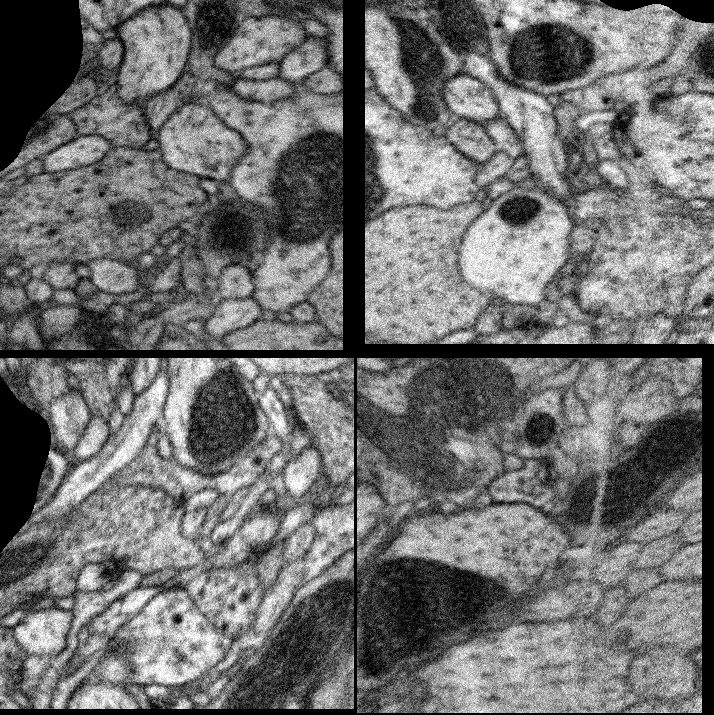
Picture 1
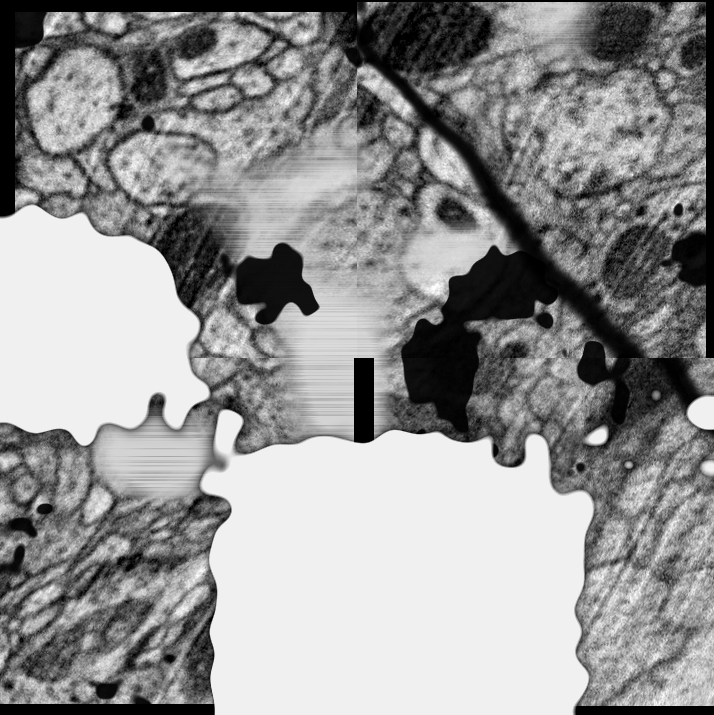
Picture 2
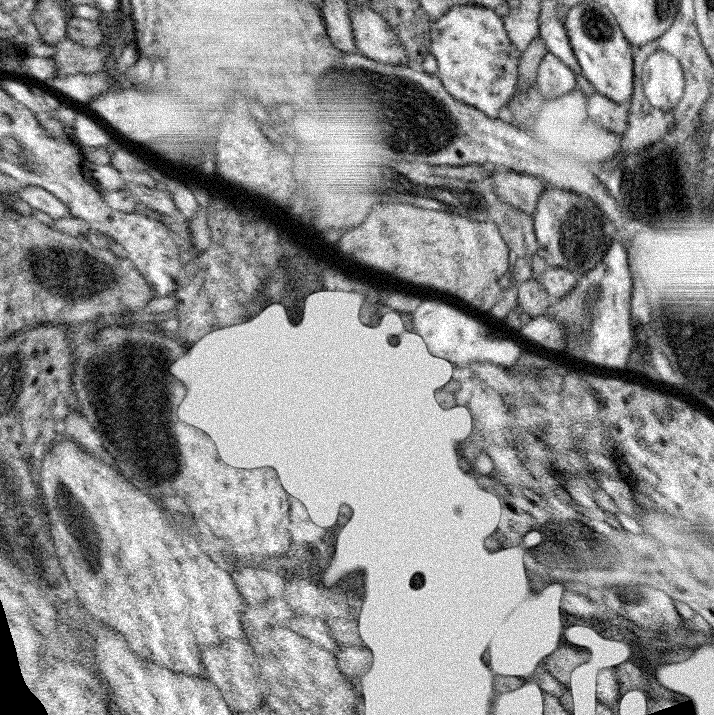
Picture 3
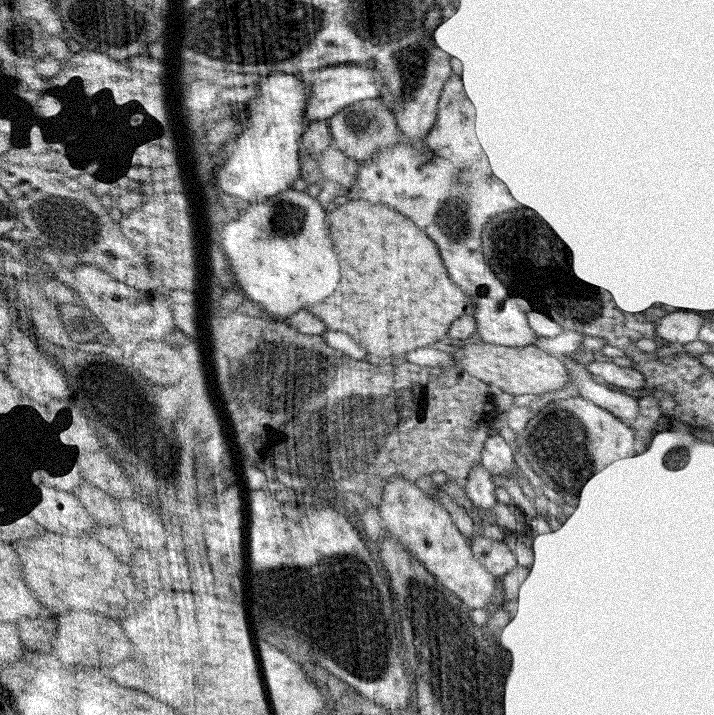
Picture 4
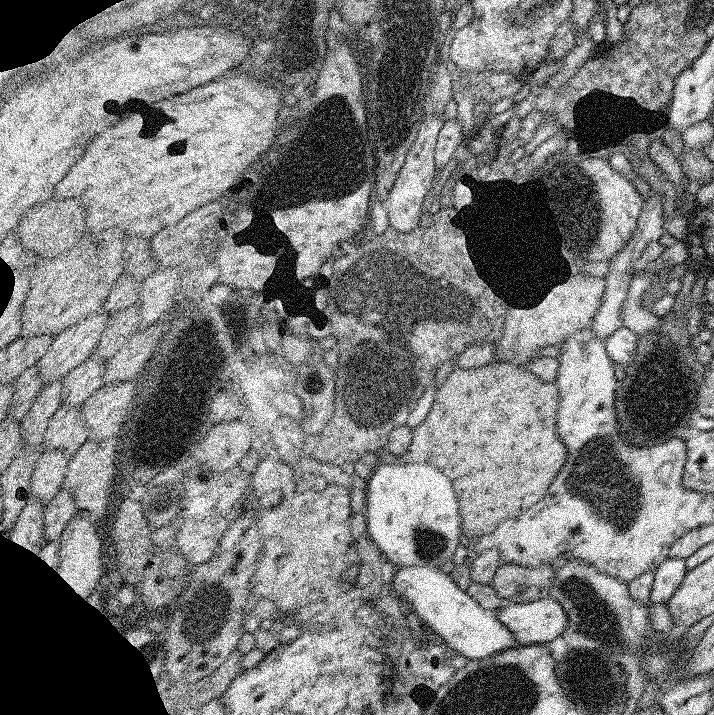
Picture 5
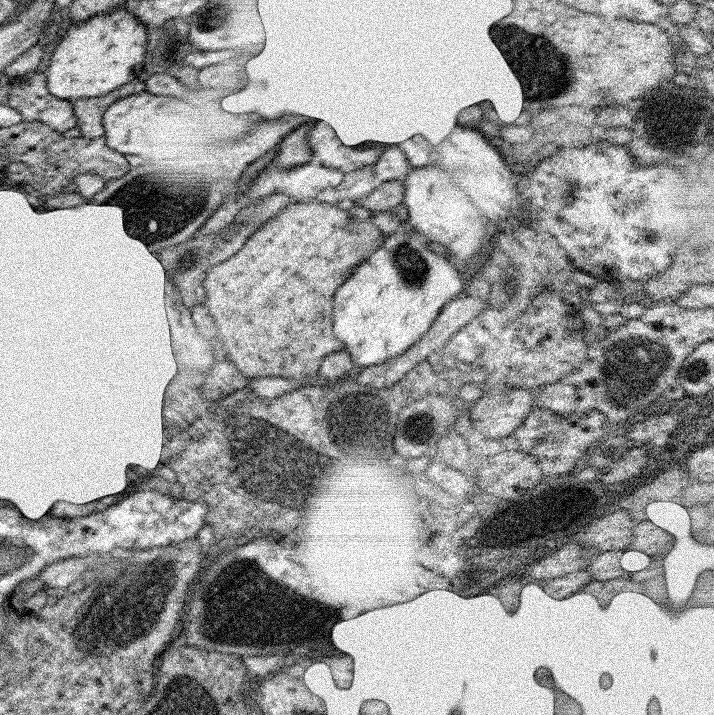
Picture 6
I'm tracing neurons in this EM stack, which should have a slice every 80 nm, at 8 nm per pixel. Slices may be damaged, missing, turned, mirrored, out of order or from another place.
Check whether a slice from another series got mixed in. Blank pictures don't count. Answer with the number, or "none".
none

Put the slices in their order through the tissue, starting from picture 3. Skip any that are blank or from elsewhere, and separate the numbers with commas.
3, 6, 2, 4, 5, 1

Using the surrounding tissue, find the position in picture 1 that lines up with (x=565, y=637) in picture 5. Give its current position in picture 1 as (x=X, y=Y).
(x=463, y=72)

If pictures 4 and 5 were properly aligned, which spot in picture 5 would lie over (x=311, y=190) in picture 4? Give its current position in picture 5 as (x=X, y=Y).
(x=457, y=553)

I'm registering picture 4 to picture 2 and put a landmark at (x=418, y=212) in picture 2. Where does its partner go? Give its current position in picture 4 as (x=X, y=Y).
(x=320, y=227)

